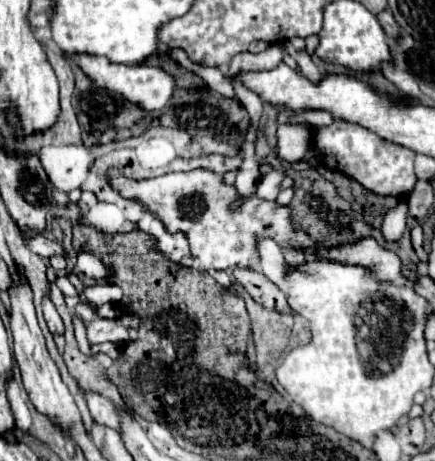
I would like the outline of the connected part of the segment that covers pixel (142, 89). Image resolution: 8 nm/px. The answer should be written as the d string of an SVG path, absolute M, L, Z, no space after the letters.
M72 55L72 59L76 61L76 65L92 79L96 81L96 85L106 87L114 93L120 93L124 99L128 99L130 103L138 105L144 111L158 111L162 109L168 99L172 97L172 93L176 91L176 79L166 73L160 67L126 67L126 65L114 65L110 61L106 61L106 57L90 57L90 55Z

